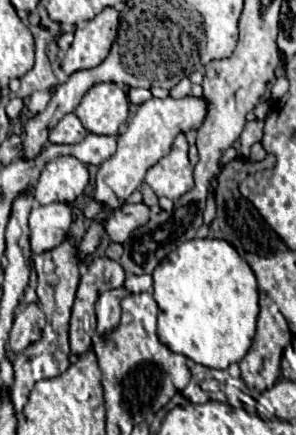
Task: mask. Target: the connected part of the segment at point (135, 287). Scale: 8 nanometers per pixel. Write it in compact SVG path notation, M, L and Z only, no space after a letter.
M128 273L124 287L126 287L130 293L142 293L142 291L146 291L146 289L152 287L152 277L146 275L146 273L142 273L142 275Z

